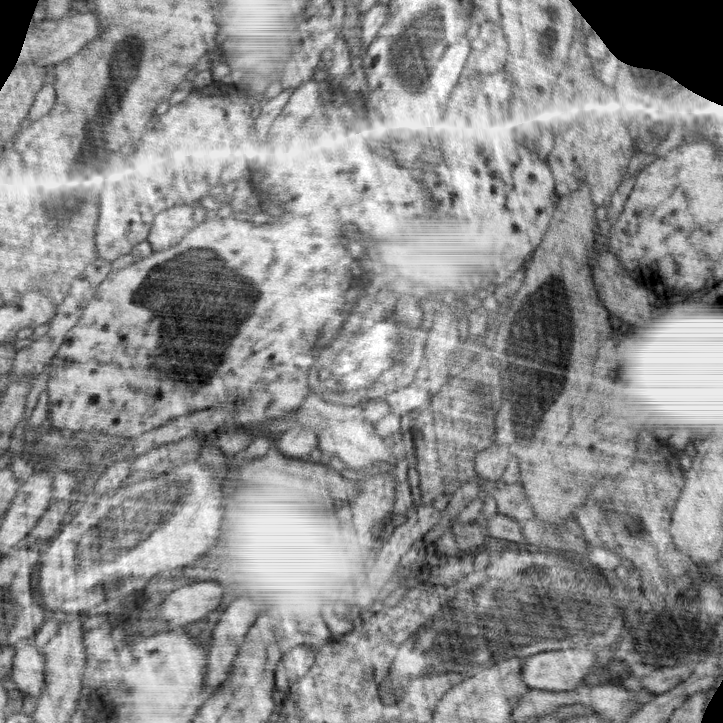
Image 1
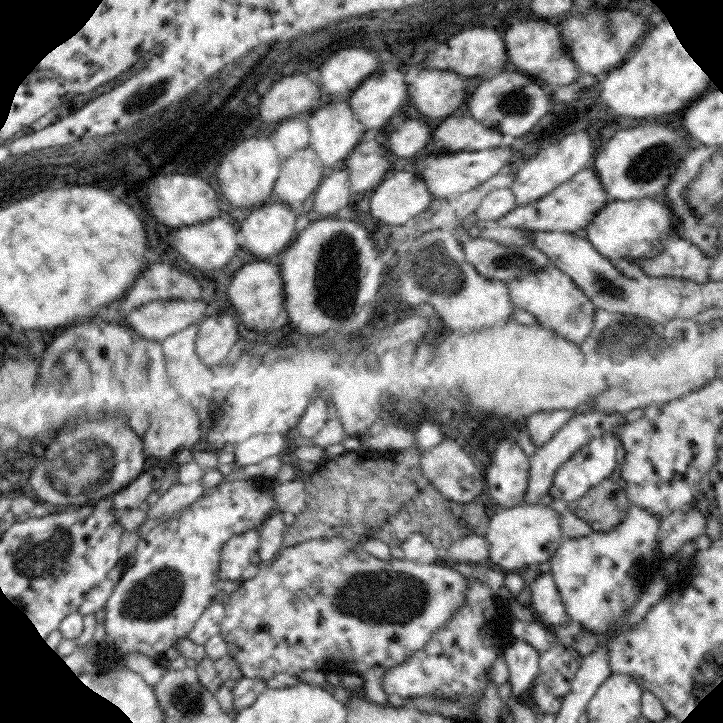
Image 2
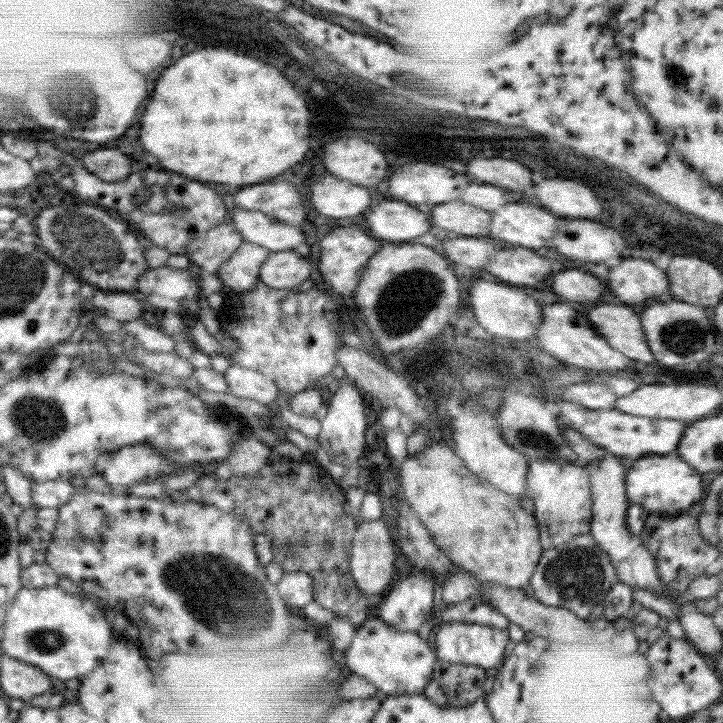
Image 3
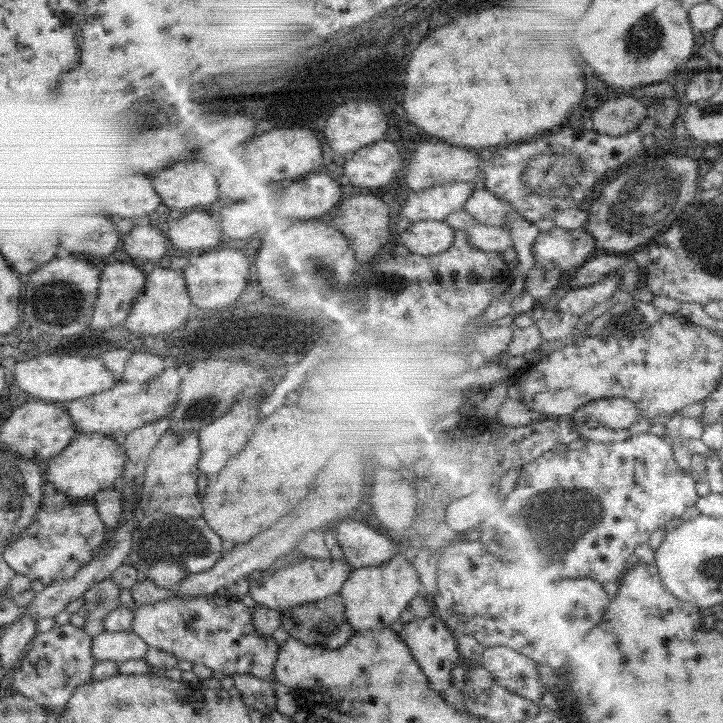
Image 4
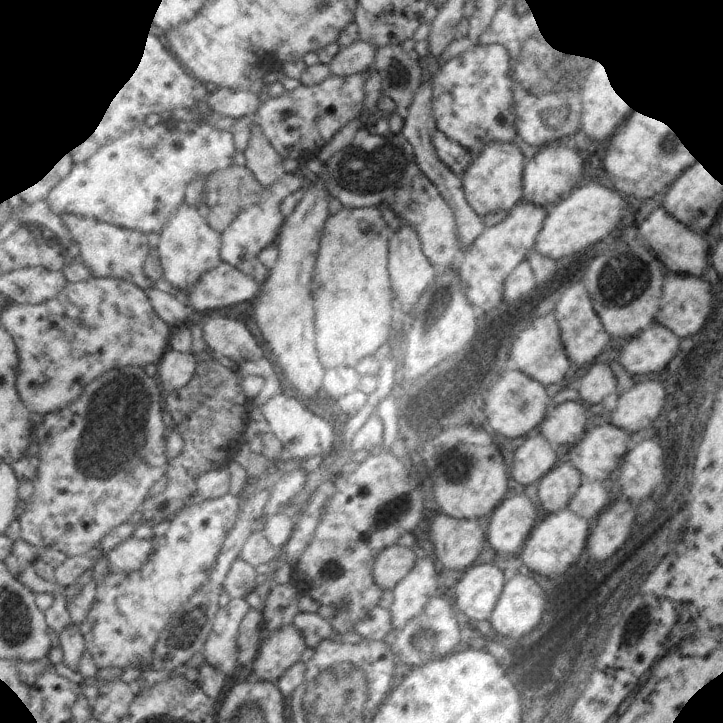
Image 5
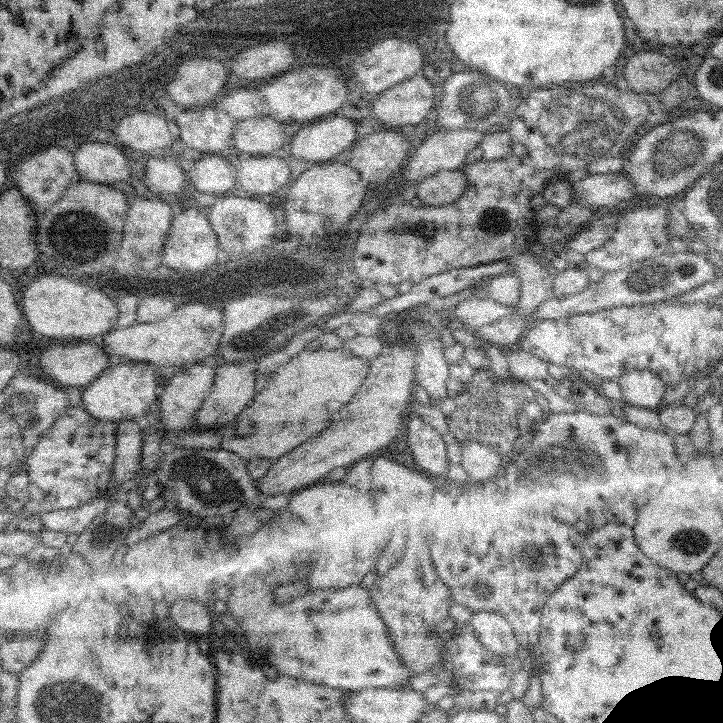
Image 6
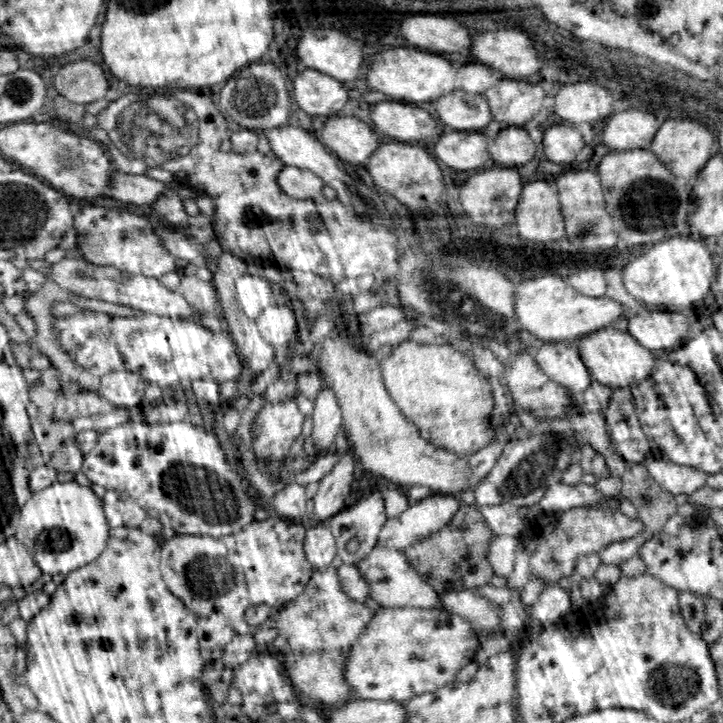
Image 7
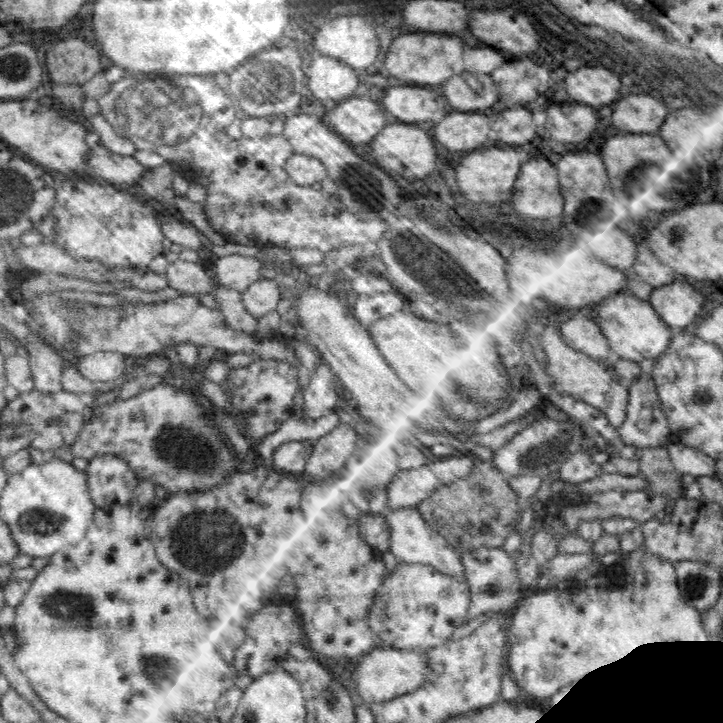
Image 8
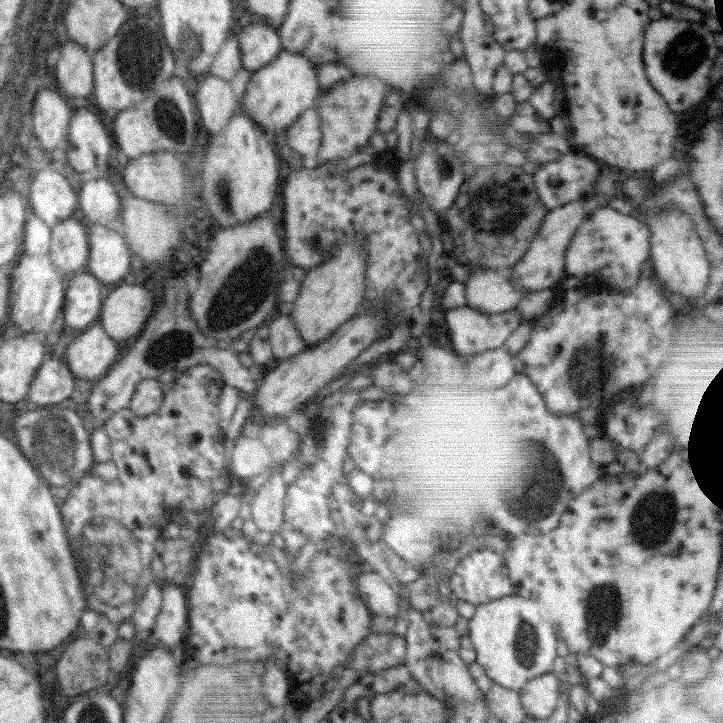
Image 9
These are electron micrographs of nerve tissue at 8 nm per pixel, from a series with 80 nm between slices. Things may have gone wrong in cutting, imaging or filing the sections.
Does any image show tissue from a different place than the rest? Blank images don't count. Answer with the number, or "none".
1

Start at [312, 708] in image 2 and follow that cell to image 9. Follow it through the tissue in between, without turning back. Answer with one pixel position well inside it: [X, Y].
[511, 640]

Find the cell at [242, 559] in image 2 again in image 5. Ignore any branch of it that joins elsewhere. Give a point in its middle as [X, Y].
[127, 555]

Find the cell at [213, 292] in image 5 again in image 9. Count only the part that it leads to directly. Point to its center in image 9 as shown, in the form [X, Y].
[470, 332]

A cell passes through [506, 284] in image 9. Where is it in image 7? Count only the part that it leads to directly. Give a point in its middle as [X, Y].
[429, 515]

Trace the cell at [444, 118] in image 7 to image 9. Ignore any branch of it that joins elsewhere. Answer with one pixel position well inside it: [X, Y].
[69, 250]

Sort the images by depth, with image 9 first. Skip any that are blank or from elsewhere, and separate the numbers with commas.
9, 8, 7, 6, 5, 4, 3, 2

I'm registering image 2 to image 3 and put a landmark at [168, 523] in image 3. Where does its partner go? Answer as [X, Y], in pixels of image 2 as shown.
[287, 574]

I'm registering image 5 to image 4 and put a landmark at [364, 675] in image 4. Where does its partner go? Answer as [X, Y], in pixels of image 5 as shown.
[146, 181]

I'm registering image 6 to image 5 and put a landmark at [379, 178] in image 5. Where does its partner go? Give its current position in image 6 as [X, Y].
[194, 472]

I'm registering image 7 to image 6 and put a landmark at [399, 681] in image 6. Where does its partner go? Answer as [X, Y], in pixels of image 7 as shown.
[336, 701]

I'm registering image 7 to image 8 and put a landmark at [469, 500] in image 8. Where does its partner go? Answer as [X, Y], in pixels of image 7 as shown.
[449, 536]

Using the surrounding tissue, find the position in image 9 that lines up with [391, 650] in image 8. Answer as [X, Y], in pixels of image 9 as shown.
[661, 273]

